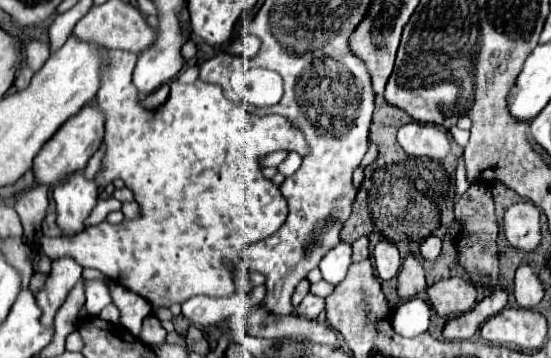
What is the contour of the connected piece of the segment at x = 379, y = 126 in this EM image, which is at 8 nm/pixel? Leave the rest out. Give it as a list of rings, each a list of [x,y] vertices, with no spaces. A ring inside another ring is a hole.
[[[376,97],[376,111],[370,127],[370,139],[380,147],[380,159],[366,169],[368,189],[358,193],[352,215],[342,229],[342,241],[354,243],[358,237],[368,235],[370,257],[375,245],[382,240],[394,241],[402,260],[410,253],[419,257],[418,245],[430,235],[438,235],[444,239],[444,247],[436,263],[426,261],[426,273],[432,283],[452,275],[464,275],[462,267],[456,259],[456,235],[458,225],[454,221],[454,201],[452,201],[452,181],[444,175],[442,167],[432,163],[430,159],[416,159],[404,153],[404,149],[396,143],[396,131],[400,125],[408,123],[410,115],[400,111],[398,107],[390,107],[384,97]]]

